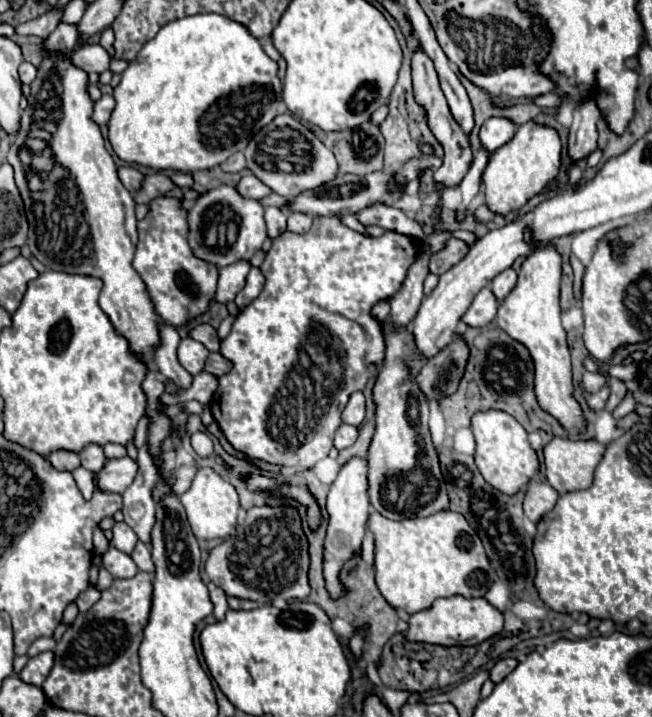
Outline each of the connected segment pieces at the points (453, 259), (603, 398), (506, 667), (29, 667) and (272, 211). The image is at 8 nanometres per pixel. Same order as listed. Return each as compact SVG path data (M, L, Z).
M455 237L447 239L445 247L443 247L441 251L437 251L437 253L431 255L431 265L429 265L431 273L441 275L443 271L451 269L455 263L459 263L459 259L461 259L467 251L469 251L469 247L467 247L461 239L455 239Z
M603 387L599 393L595 393L595 395L587 395L587 403L589 403L591 409L601 411L601 409L605 407L605 403L607 403L607 397L609 397L609 387Z
M511 657L499 659L499 661L495 663L495 667L491 669L491 681L493 681L493 683L503 681L515 667L517 667L517 659L511 659Z
M53 651L39 653L37 657L31 657L31 659L27 661L27 665L25 665L25 669L19 673L19 677L21 677L25 683L41 685L43 679L47 679L47 675L51 673L53 661L55 661Z
M265 207L265 221L271 239L277 239L287 231L287 213L283 213L279 207Z

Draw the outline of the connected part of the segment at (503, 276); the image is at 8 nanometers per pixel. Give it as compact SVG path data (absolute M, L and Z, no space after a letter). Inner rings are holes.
M513 269L501 271L501 273L491 281L491 291L493 291L493 295L497 297L497 301L503 301L503 299L509 295L509 291L515 287L515 283L517 283L517 273L515 273Z

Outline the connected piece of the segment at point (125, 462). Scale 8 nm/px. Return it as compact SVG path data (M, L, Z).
M129 457L123 459L111 459L105 463L101 471L95 473L97 489L103 493L123 493L131 481L135 479L137 473L137 463L131 461Z

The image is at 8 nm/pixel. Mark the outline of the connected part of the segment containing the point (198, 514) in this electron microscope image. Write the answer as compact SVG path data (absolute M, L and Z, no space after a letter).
M201 467L191 487L179 499L187 511L187 519L197 539L215 539L215 537L225 539L227 535L231 535L231 531L237 525L239 495L235 487L229 481L225 481L219 473L215 473L211 467Z

